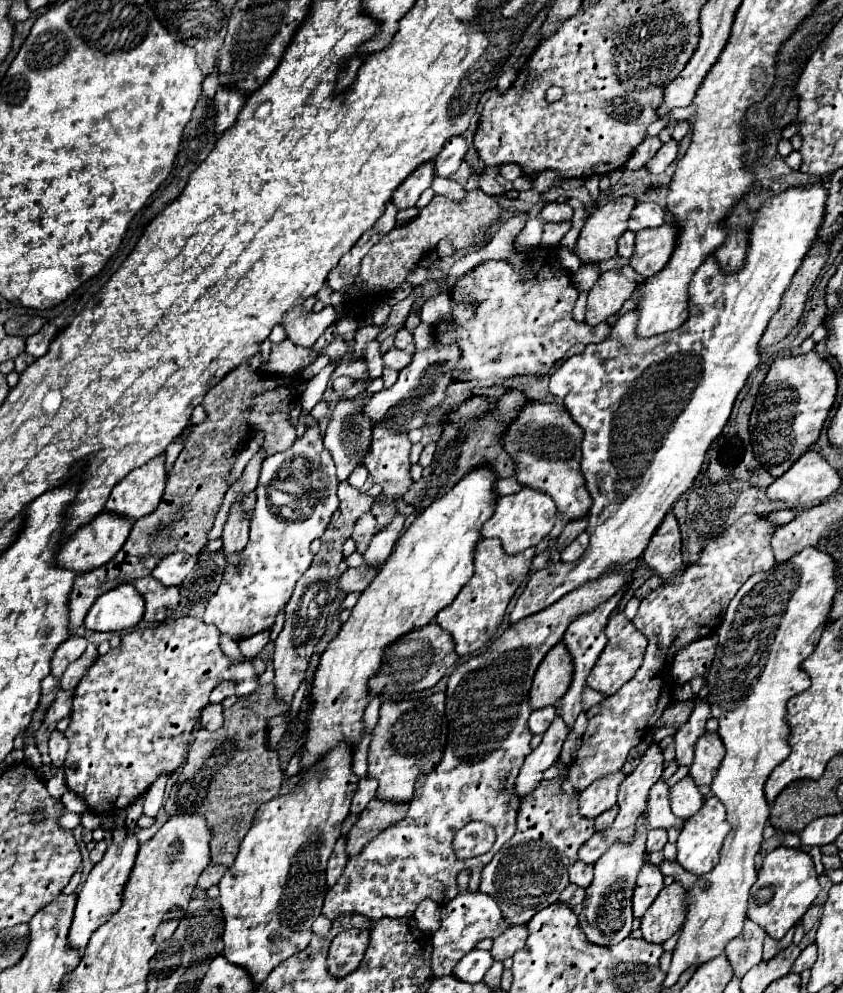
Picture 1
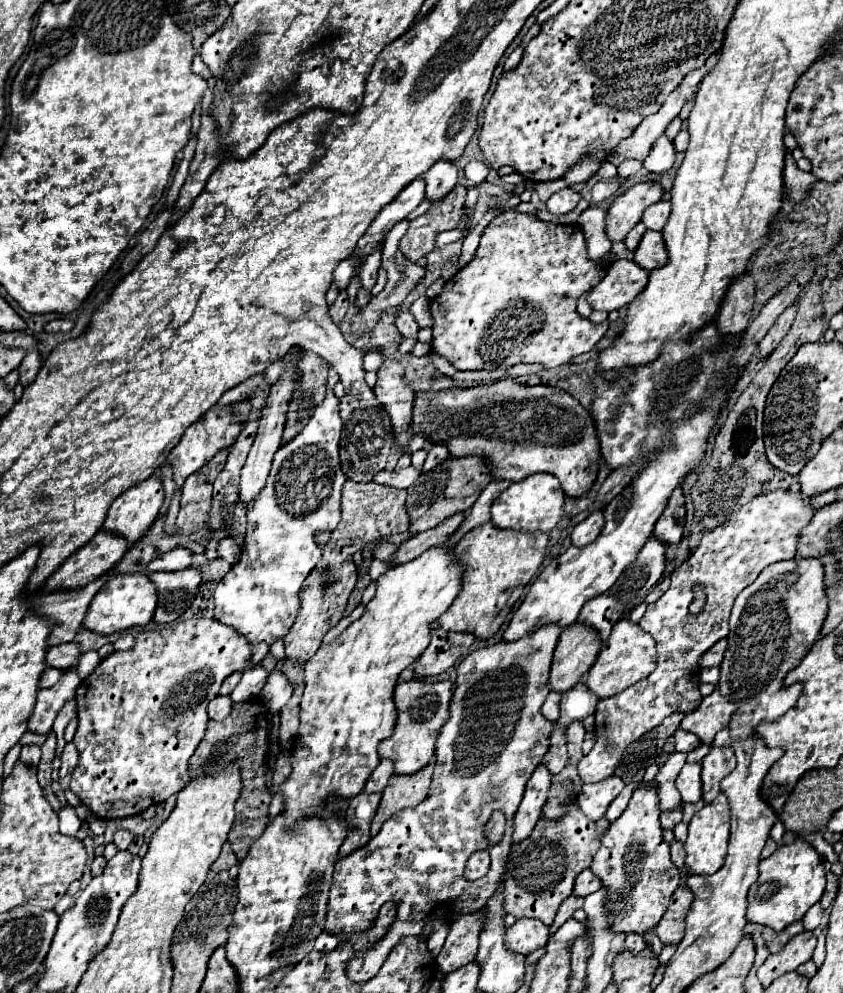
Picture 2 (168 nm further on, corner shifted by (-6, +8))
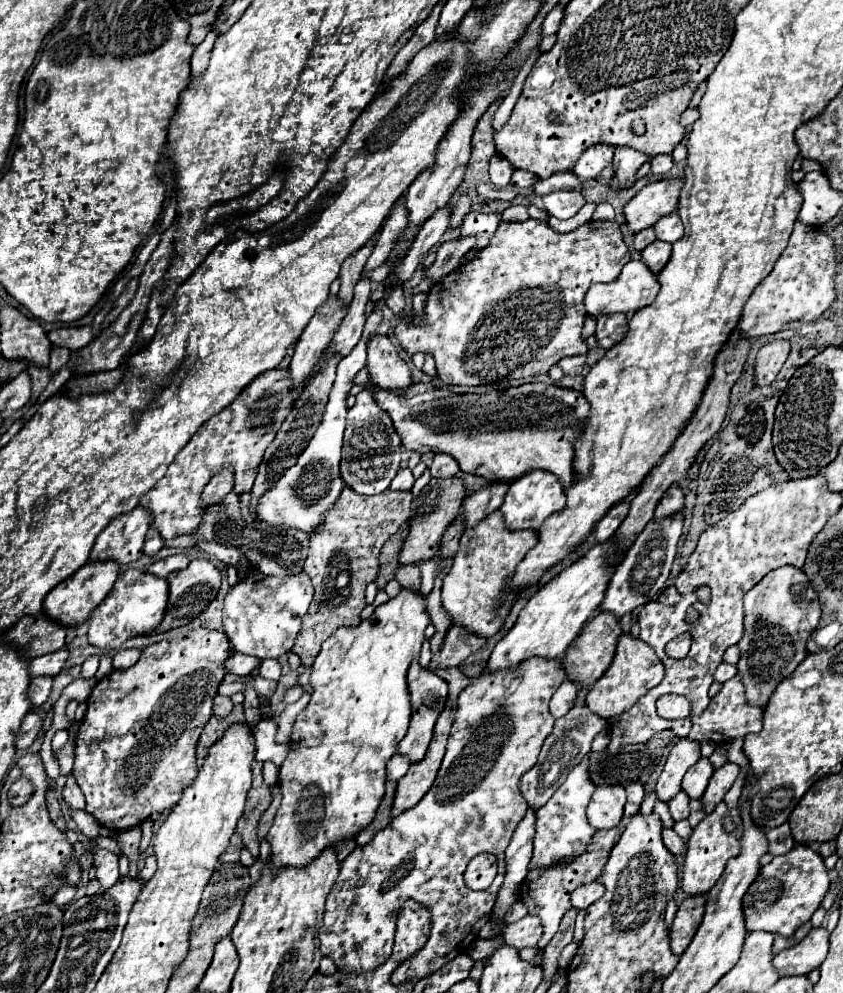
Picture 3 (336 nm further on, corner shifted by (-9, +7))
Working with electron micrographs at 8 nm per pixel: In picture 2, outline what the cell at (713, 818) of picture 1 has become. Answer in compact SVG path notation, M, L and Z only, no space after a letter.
M719 794L711 804L707 804L703 810L699 810L693 820L689 822L689 836L685 842L687 858L685 866L689 874L709 876L717 872L727 856L727 842L729 842L729 804L723 794Z

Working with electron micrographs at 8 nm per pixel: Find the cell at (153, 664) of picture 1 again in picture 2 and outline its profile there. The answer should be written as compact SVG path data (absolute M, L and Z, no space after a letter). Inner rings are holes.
M195 618L153 632L139 632L135 648L129 652L113 652L77 690L79 728L73 744L79 750L79 764L71 778L71 792L101 820L137 816L149 806L163 804L171 794L185 788L189 778L189 758L205 734L209 722L207 704L217 696L221 682L235 670L247 670L251 644L231 626L217 620ZM111 672L113 680L105 674Z

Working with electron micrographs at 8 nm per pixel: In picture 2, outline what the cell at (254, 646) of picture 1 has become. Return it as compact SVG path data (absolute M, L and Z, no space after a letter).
M265 642L255 644L255 646L251 648L251 658L249 658L249 662L251 662L251 664L259 664L259 662L267 656L267 652L269 652L269 644L265 644Z

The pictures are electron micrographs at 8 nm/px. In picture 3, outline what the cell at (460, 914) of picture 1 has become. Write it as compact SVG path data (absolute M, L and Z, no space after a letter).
M492 853L476 855L464 871L464 883L470 889L478 889L478 891L488 889L494 877L496 877L496 857Z

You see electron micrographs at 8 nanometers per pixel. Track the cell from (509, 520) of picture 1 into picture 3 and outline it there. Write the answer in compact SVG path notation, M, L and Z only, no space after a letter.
M530 471L526 475L522 475L520 479L512 481L508 487L508 493L504 497L504 503L500 507L500 513L504 515L506 527L510 531L522 531L522 529L540 529L540 525L544 523L546 517L550 517L552 513L562 511L562 507L566 505L566 493L564 493L564 485L550 473L550 471Z

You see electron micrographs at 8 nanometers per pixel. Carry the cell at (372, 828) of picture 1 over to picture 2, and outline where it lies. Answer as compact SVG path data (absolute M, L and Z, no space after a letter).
M435 758L423 770L419 770L419 774L411 774L411 776L407 774L403 778L399 778L399 774L391 776L387 788L383 790L383 800L379 804L379 810L373 818L371 836L375 836L383 826L383 822L389 820L395 812L403 808L413 808L419 802L423 802L423 798L427 798L433 768L435 768Z

